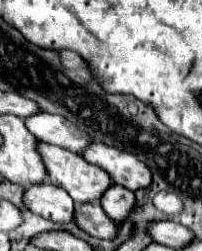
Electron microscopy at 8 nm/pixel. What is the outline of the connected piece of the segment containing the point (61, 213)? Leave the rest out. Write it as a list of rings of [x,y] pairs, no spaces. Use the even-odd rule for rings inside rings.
[[[35,183],[23,191],[23,205],[41,215],[43,219],[51,219],[53,223],[69,223],[73,221],[73,201],[67,193],[51,183]]]

